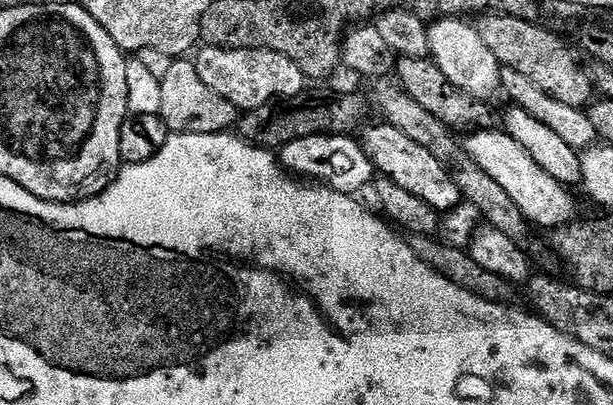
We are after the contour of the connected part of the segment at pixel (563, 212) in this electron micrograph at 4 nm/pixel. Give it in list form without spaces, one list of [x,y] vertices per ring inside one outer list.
[[[475,130],[468,135],[471,136],[467,140],[465,139],[465,149],[475,163],[508,191],[509,197],[524,213],[529,224],[553,229],[574,221],[577,213],[571,190],[548,175],[509,132],[496,130]]]

